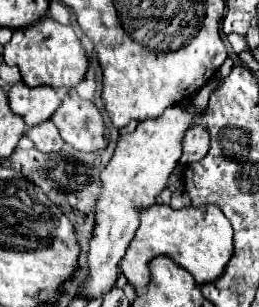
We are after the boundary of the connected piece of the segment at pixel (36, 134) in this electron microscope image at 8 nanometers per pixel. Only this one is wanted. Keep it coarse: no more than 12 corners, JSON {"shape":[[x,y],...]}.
{"shape":[[52,122],[32,126],[26,136],[42,152],[60,152],[64,140]]}

